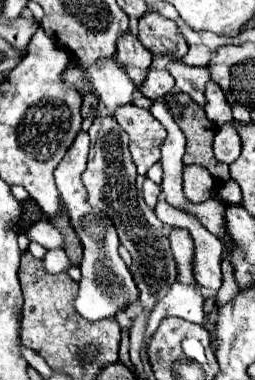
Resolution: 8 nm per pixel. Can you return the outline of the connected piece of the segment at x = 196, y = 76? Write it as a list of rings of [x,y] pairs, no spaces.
[[[170,60],[166,70],[174,76],[176,86],[186,92],[198,106],[206,106],[206,96],[204,96],[204,86],[210,80],[208,68],[196,68],[196,66],[188,66],[182,60]]]

